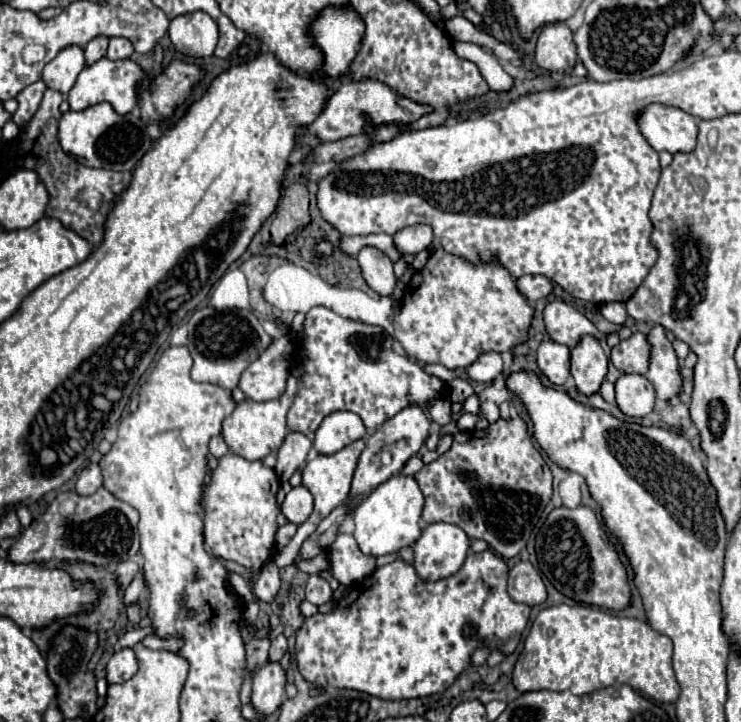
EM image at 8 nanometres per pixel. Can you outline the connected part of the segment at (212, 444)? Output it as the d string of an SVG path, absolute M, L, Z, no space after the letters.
M217 435L217 437L213 437L213 439L209 441L209 453L211 453L211 455L223 457L227 451L229 451L229 449L227 449L227 443L223 441L221 435Z

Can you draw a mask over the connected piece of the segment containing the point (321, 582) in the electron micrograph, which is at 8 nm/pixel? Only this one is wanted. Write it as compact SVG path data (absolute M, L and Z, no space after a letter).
M311 575L307 581L307 601L311 601L313 605L323 605L331 601L331 597L333 597L333 591L327 579L323 579L321 575Z

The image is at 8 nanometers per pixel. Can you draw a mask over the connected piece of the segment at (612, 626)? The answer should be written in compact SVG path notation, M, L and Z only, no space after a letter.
M555 605L543 609L533 621L513 669L513 685L519 693L545 689L571 691L579 697L611 685L631 685L659 703L675 703L679 683L671 661L671 639L655 633L645 621L585 605Z

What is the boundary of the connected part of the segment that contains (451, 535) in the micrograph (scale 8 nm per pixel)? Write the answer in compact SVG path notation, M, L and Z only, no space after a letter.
M431 523L413 545L415 571L427 581L439 581L459 571L469 551L469 537L451 523Z

